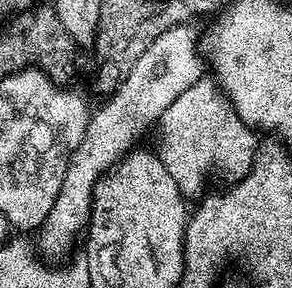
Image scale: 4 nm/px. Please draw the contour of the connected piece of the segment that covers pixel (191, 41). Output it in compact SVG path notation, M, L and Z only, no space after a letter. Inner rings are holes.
M194 25L174 26L157 40L153 40L141 52L141 57L133 68L129 68L129 76L121 80L121 84L106 99L107 102L99 111L92 113L87 119L85 136L81 136L81 144L77 144L77 152L69 160L69 168L65 168L65 180L61 180L61 192L57 192L57 200L53 200L53 208L37 231L37 250L44 259L63 260L72 253L75 241L80 241L91 220L91 205L95 195L95 185L109 173L125 155L136 149L139 137L147 129L154 127L163 117L165 108L185 92L199 78L204 77L205 62L199 59L199 50L195 47Z

